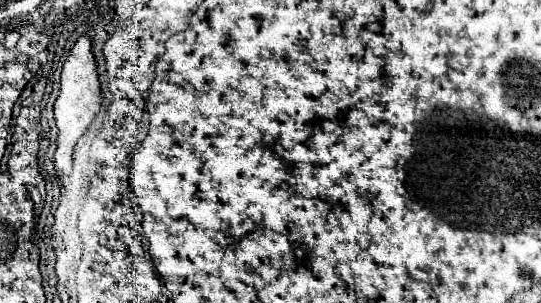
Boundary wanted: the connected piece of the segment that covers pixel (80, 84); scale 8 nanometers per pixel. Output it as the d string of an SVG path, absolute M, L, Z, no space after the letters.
M80 37L62 67L60 95L54 103L54 117L56 117L56 125L58 125L58 149L54 153L54 161L58 163L58 175L72 173L70 165L72 165L74 145L86 133L86 129L98 115L100 107L102 107L102 95L100 95L100 83L98 83L98 73L96 73L96 61L90 51L90 39Z

